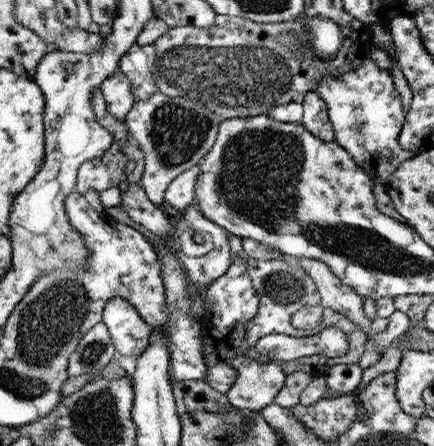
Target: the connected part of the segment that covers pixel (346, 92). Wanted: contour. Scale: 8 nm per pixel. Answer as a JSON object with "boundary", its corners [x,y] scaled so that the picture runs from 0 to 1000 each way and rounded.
{"boundary":[[[857,126],[843,130],[825,155],[744,173],[726,209],[749,222],[758,242],[758,269],[774,294],[772,318],[811,345],[813,359],[850,390],[862,413],[889,413],[929,361],[956,350],[945,336],[924,332],[922,298],[933,276],[933,249],[926,240],[926,222],[912,204],[906,168],[892,155],[880,155]]]}

